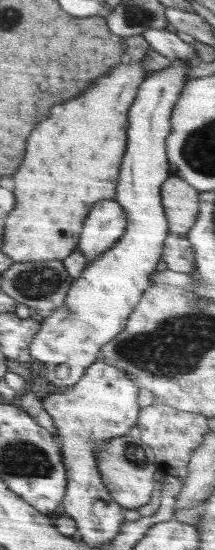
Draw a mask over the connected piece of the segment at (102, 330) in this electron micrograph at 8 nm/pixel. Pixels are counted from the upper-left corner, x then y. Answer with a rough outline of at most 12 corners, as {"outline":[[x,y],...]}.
{"outline":[[171,61],[129,107],[123,236],[87,262],[29,345],[50,393],[128,323],[169,234]]}

